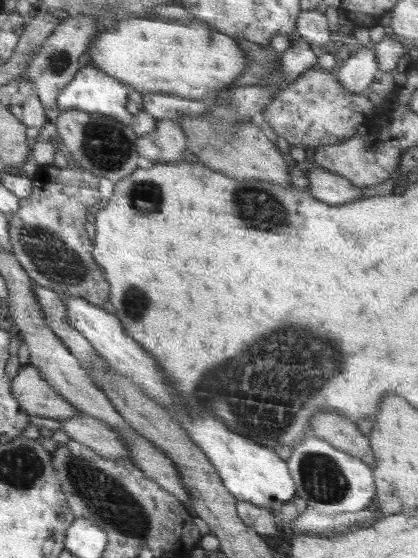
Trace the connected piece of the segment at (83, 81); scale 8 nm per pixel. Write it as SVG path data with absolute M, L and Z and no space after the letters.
M90 63L78 72L76 79L72 80L72 84L60 95L57 107L62 112L78 108L90 113L105 113L114 116L118 121L131 126L138 137L154 131L158 124L158 119L148 113L143 105L142 93L108 75L108 72L98 65Z

